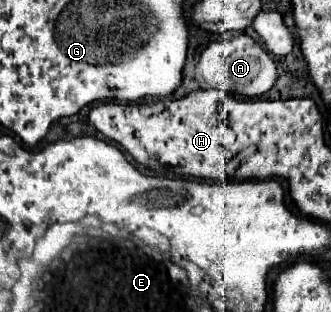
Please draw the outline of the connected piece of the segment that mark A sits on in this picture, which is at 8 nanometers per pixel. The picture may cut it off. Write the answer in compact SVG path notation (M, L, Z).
M242 34L234 40L212 42L200 54L200 62L196 64L196 76L202 80L204 88L218 88L244 98L260 98L278 80L278 70L274 56L270 56L270 52L266 52L254 38Z

